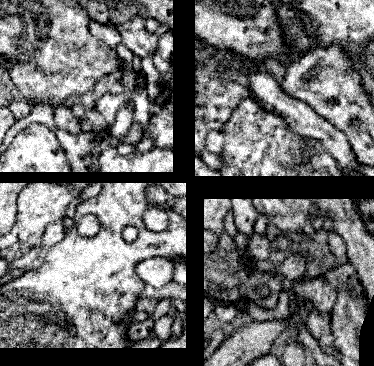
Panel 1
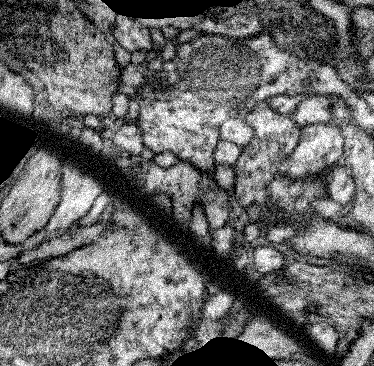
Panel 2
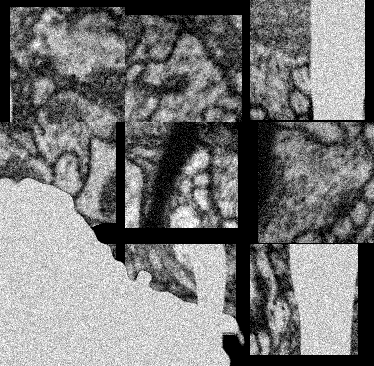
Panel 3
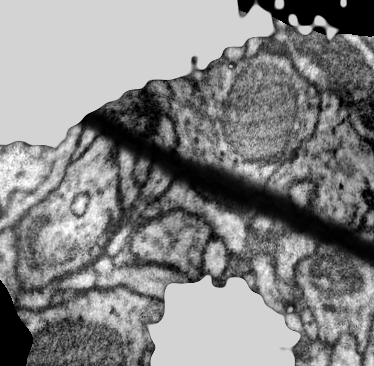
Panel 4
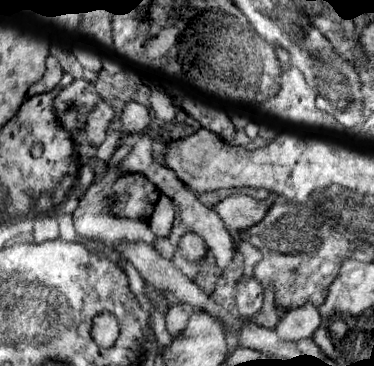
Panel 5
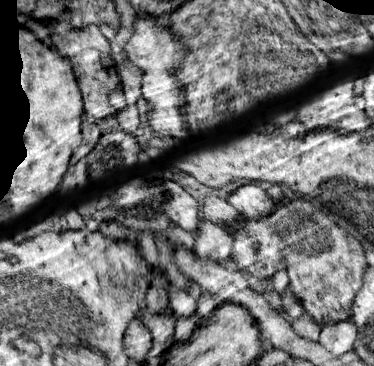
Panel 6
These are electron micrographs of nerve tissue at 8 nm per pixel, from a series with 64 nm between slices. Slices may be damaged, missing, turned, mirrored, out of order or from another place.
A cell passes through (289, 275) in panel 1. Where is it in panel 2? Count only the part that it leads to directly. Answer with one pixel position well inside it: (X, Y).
(269, 260)

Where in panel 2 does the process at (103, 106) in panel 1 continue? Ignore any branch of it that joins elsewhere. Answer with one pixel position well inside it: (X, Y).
(120, 104)

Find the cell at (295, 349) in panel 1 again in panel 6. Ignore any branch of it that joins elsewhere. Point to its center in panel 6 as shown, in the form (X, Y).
(338, 338)

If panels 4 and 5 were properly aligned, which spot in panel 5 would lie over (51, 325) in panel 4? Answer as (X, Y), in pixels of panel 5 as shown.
(0, 270)

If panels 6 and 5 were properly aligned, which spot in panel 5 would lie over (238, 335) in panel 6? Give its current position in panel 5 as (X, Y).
(198, 345)

